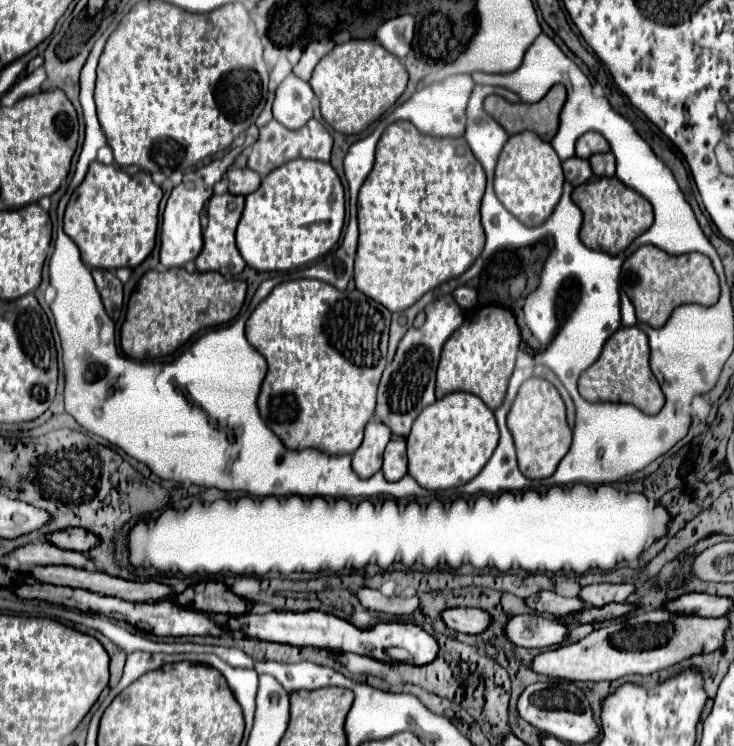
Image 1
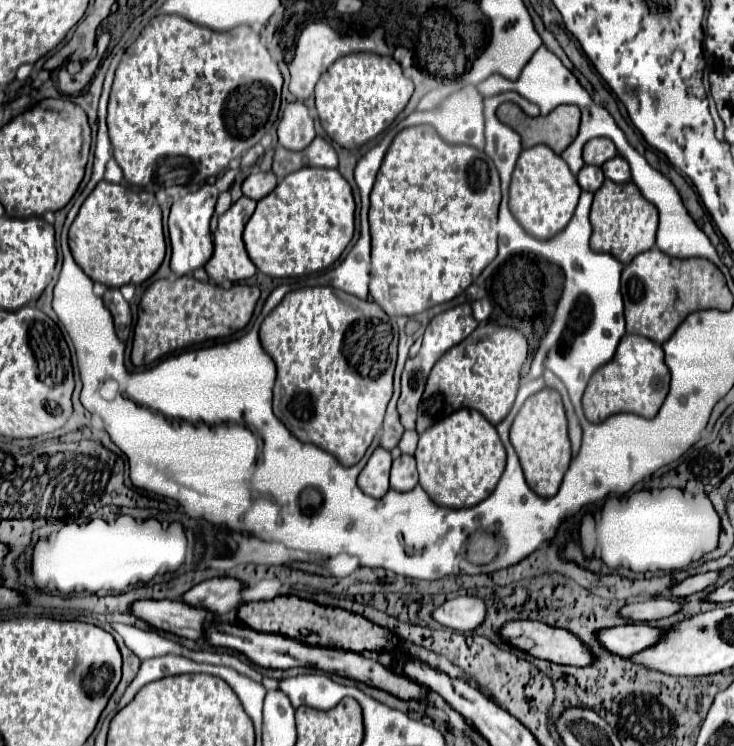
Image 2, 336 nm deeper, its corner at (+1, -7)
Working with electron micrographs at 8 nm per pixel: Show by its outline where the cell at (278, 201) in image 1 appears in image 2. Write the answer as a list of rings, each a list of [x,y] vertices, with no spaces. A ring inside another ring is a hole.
[[[303,167],[279,181],[275,191],[257,203],[243,241],[255,267],[269,277],[299,277],[331,267],[355,231],[351,185],[337,169]]]

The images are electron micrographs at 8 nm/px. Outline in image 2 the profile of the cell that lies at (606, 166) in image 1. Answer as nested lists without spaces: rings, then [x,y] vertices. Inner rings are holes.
[[[617,155],[611,161],[603,163],[603,173],[605,173],[607,179],[611,179],[615,183],[627,183],[627,181],[631,181],[629,163],[621,155]]]

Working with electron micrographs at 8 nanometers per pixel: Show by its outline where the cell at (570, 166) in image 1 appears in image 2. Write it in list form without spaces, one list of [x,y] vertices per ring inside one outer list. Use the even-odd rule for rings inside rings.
[[[585,165],[585,167],[579,171],[577,181],[579,181],[579,185],[581,185],[581,189],[583,189],[583,191],[591,191],[591,193],[595,193],[595,191],[603,185],[605,175],[603,175],[601,167]]]

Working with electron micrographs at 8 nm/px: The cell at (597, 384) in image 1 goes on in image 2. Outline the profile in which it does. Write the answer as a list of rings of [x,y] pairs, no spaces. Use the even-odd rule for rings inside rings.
[[[625,335],[615,357],[593,373],[583,395],[583,411],[591,423],[601,423],[615,413],[635,413],[651,419],[661,409],[667,391],[669,369],[663,359],[661,345],[641,335]]]

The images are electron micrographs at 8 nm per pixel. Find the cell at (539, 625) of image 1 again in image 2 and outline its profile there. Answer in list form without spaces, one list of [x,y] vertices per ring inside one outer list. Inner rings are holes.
[[[629,623],[621,627],[613,627],[611,631],[599,631],[599,643],[611,653],[619,653],[623,657],[631,657],[639,651],[645,651],[665,635],[665,627],[651,627],[645,623]]]

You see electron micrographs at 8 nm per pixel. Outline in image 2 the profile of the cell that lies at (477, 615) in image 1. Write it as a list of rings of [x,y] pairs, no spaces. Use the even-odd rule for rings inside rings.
[[[519,621],[519,623],[507,623],[507,627],[503,627],[501,635],[509,645],[513,645],[533,657],[547,659],[551,663],[573,665],[573,667],[589,667],[593,663],[593,655],[591,655],[589,647],[577,635],[573,635],[569,629],[551,627],[541,621]]]

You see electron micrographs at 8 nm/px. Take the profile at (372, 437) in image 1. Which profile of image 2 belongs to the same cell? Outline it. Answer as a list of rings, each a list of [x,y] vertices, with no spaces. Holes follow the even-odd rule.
[[[377,447],[369,457],[365,469],[359,475],[357,485],[363,493],[381,499],[389,491],[389,469],[391,469],[391,453],[383,447]]]

